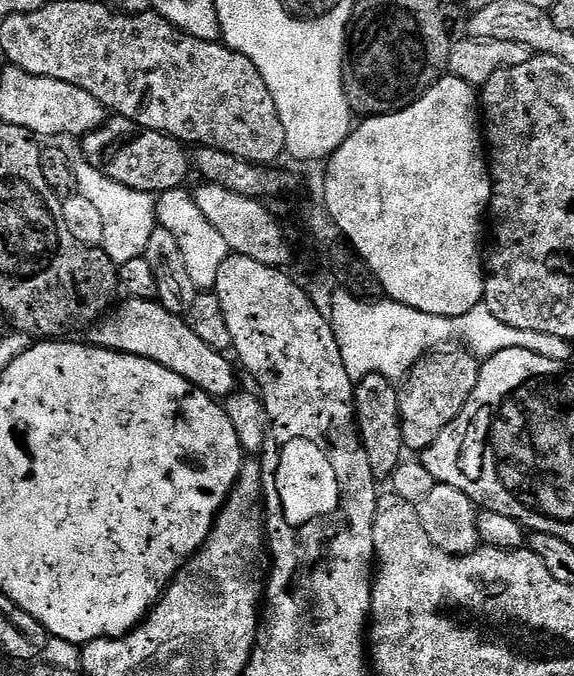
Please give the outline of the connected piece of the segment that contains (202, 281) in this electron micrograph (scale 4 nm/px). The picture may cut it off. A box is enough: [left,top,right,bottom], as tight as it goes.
[156,187,230,290]

